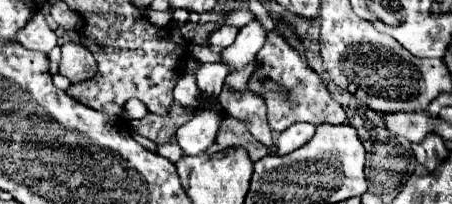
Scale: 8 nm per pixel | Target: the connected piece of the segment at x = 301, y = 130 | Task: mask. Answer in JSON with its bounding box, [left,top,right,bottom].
[275,123,315,155]

